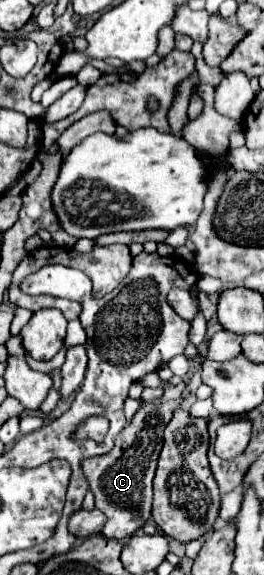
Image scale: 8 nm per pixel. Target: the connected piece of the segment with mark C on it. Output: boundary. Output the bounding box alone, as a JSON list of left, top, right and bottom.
[80,398,182,540]

